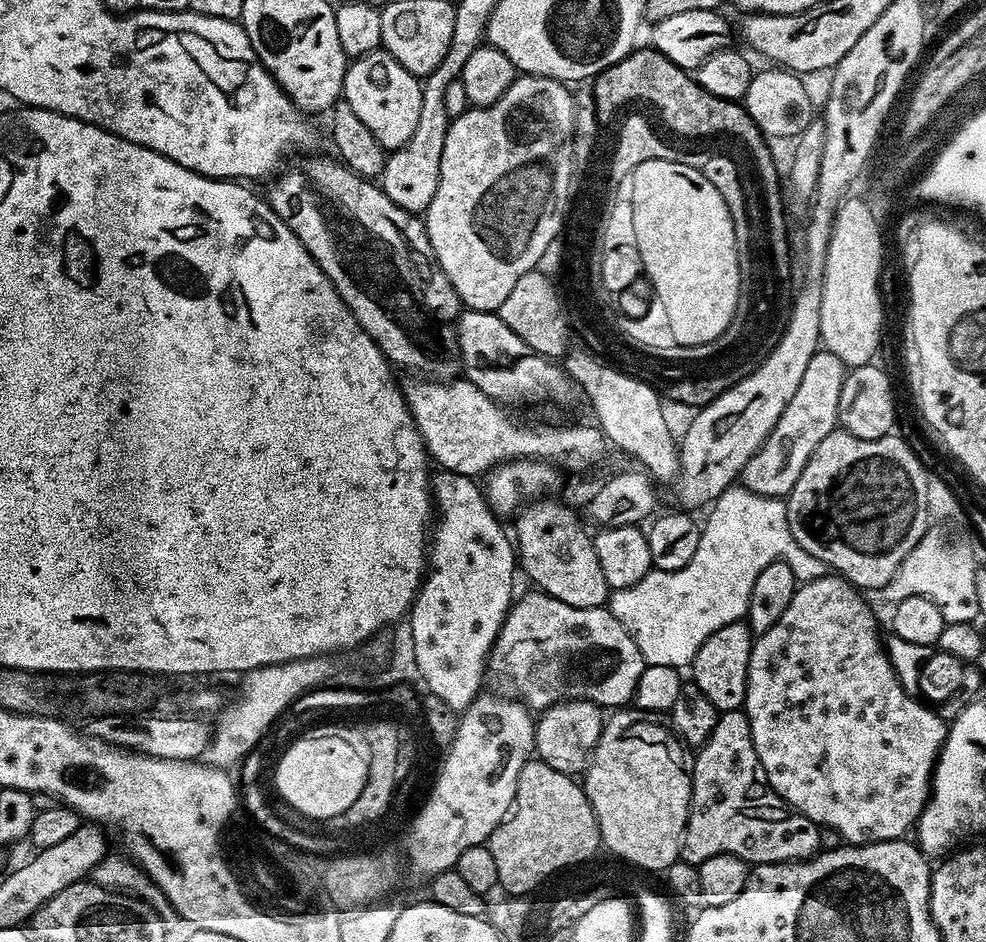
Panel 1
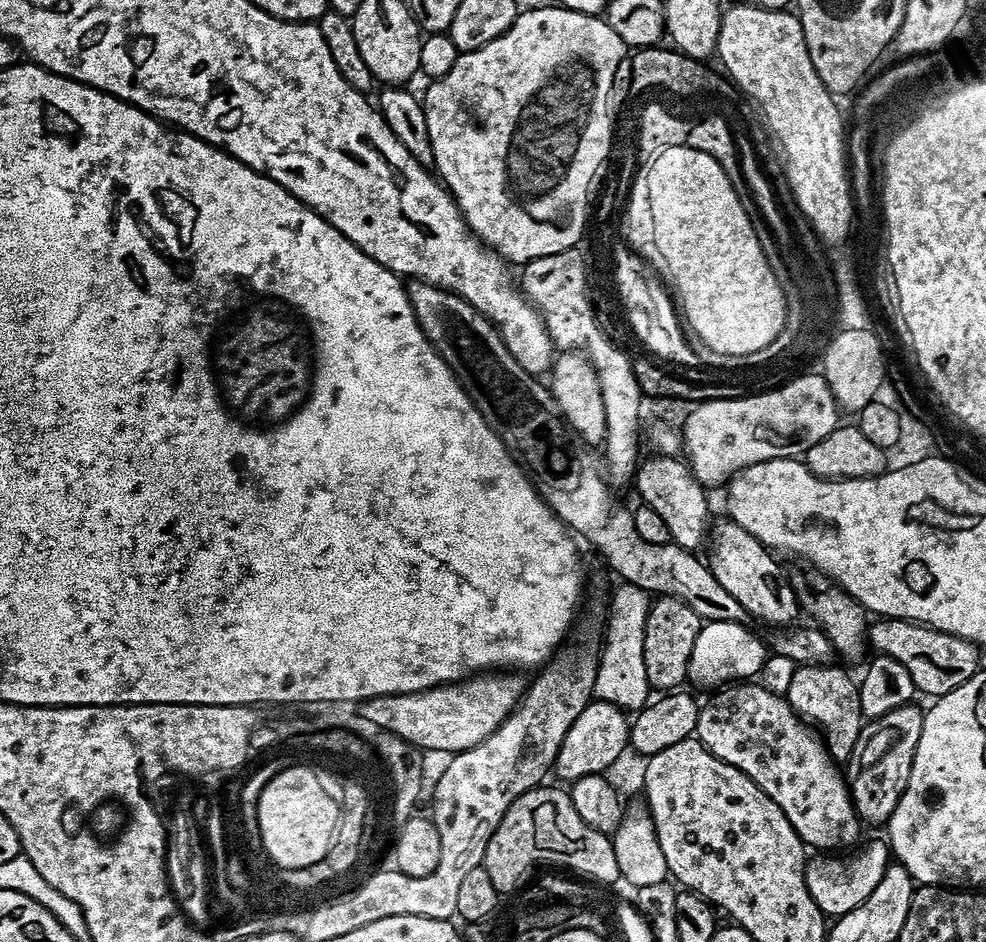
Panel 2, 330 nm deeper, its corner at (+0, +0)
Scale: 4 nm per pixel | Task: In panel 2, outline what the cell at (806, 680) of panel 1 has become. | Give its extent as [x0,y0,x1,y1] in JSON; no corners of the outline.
[694,682,862,850]

